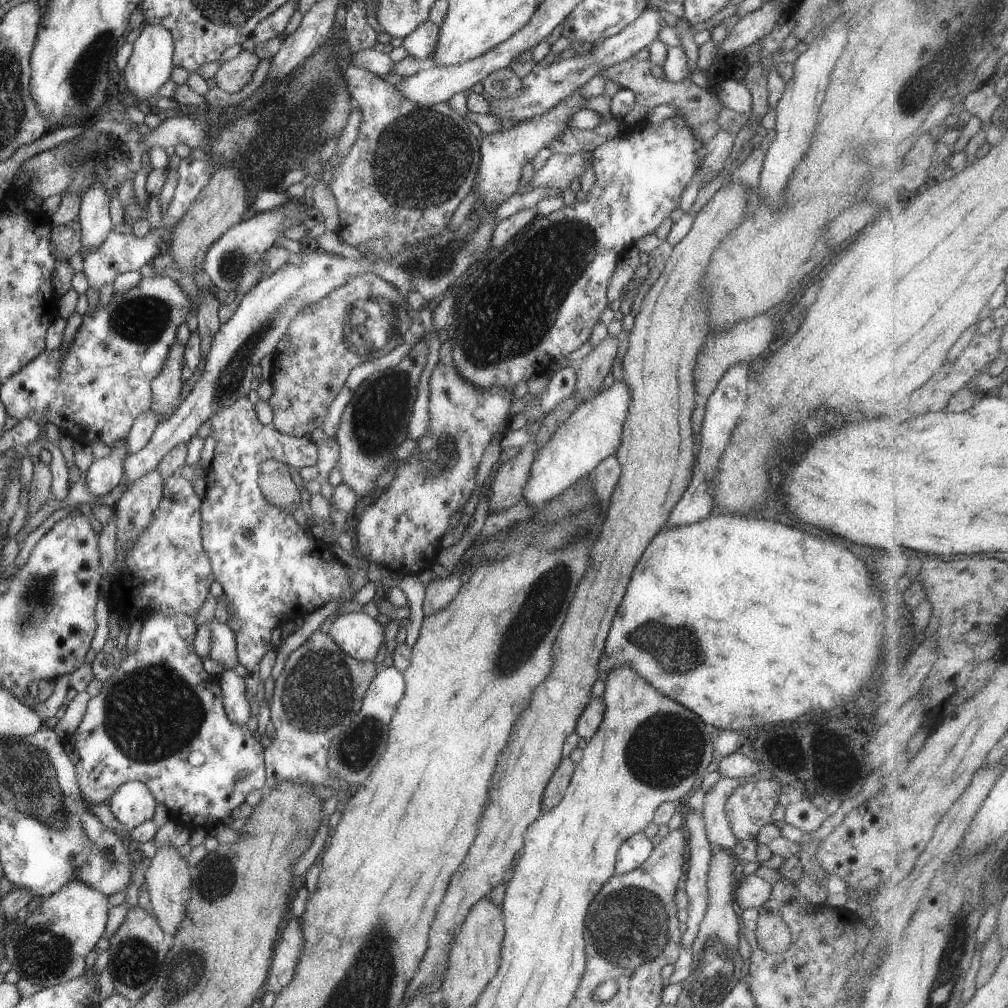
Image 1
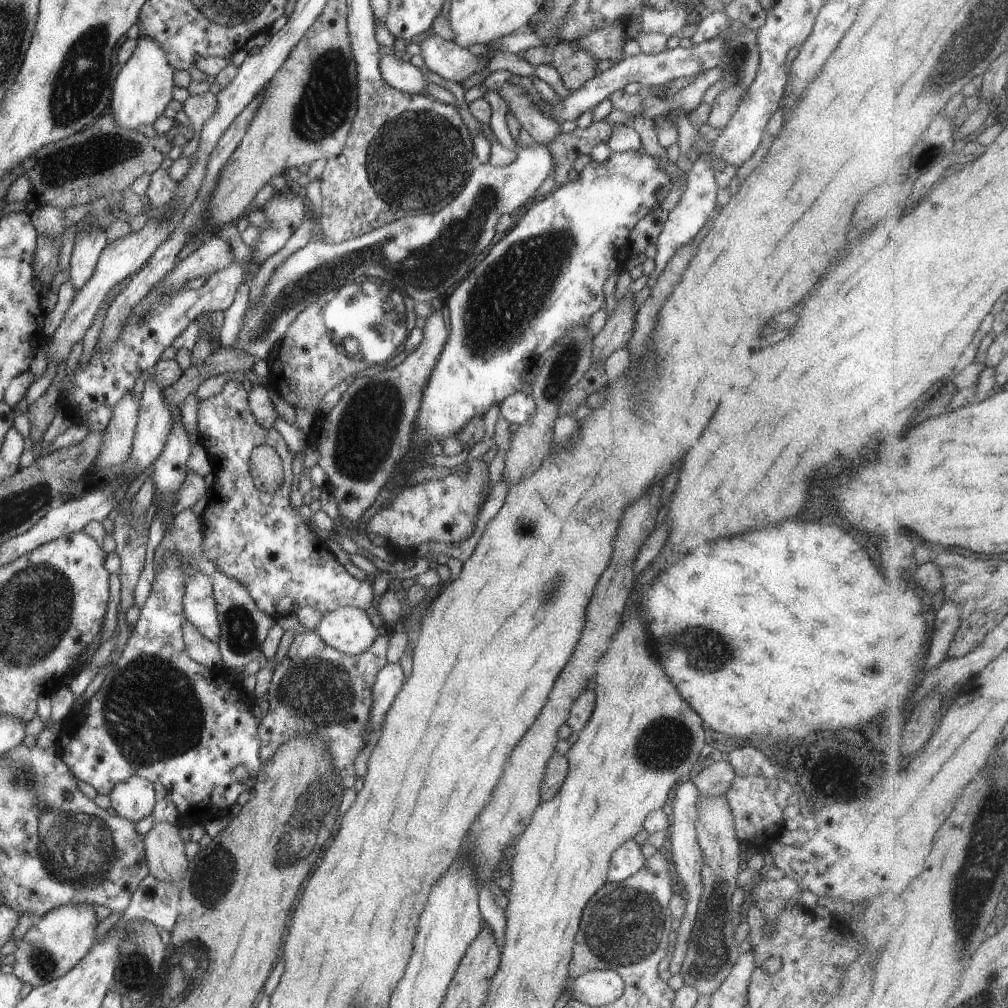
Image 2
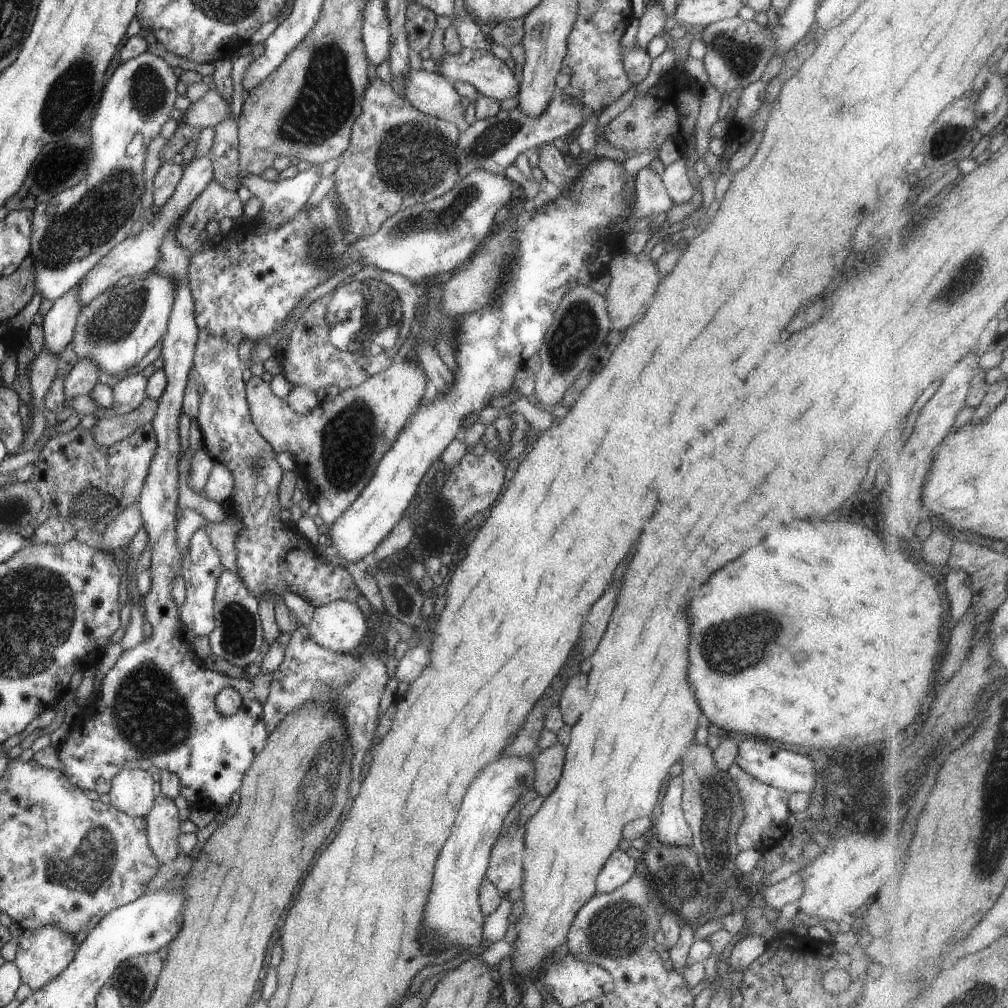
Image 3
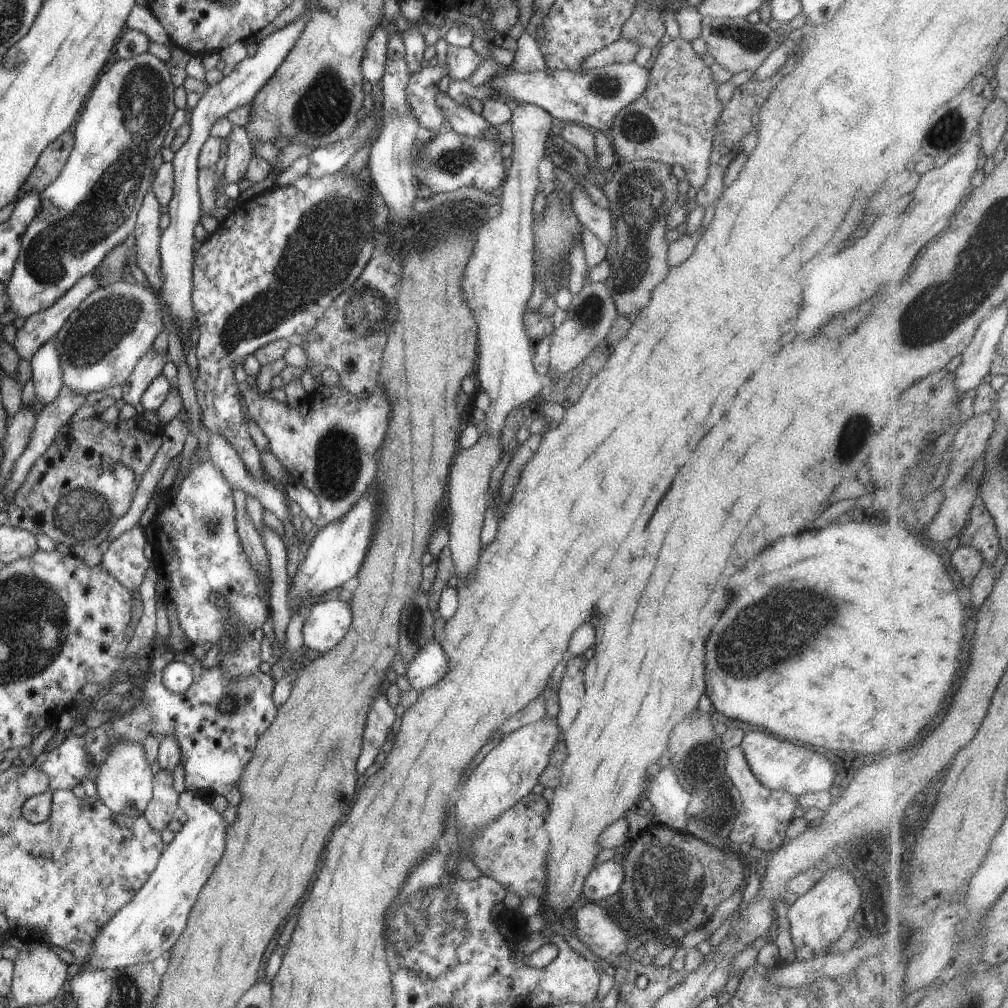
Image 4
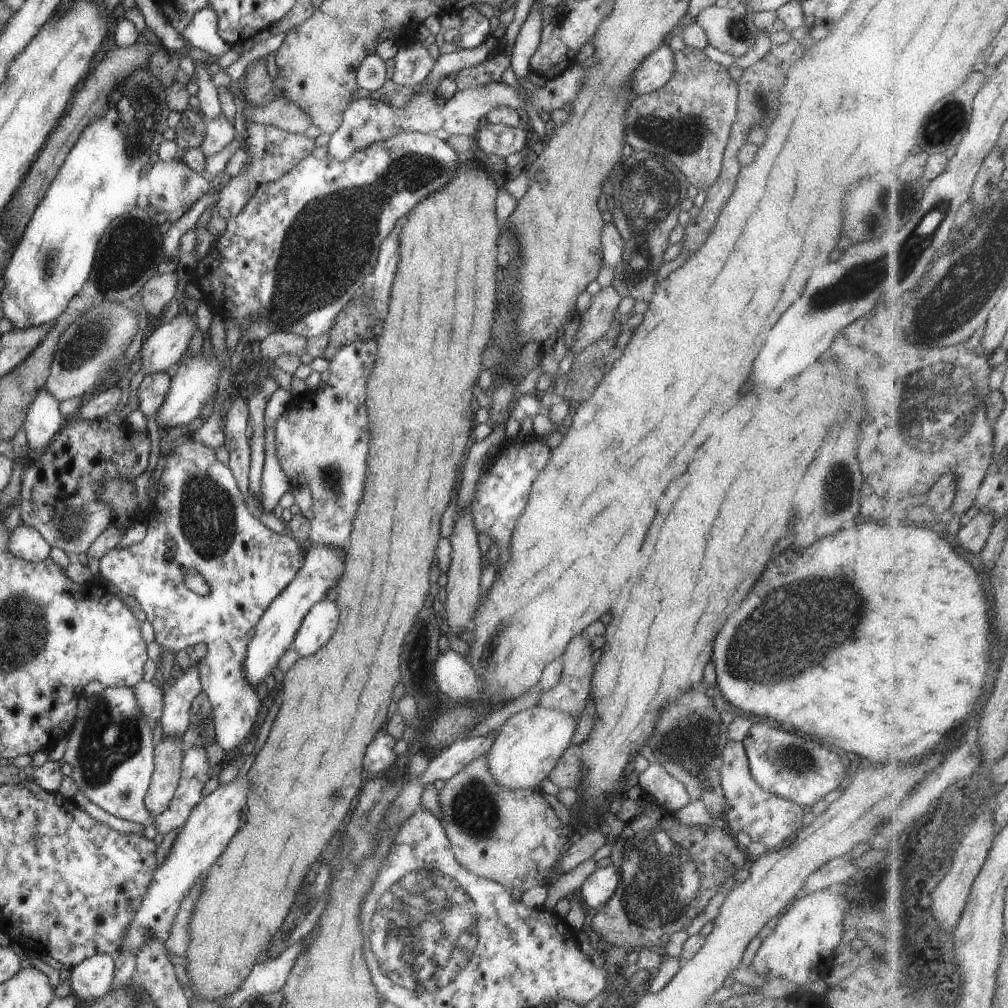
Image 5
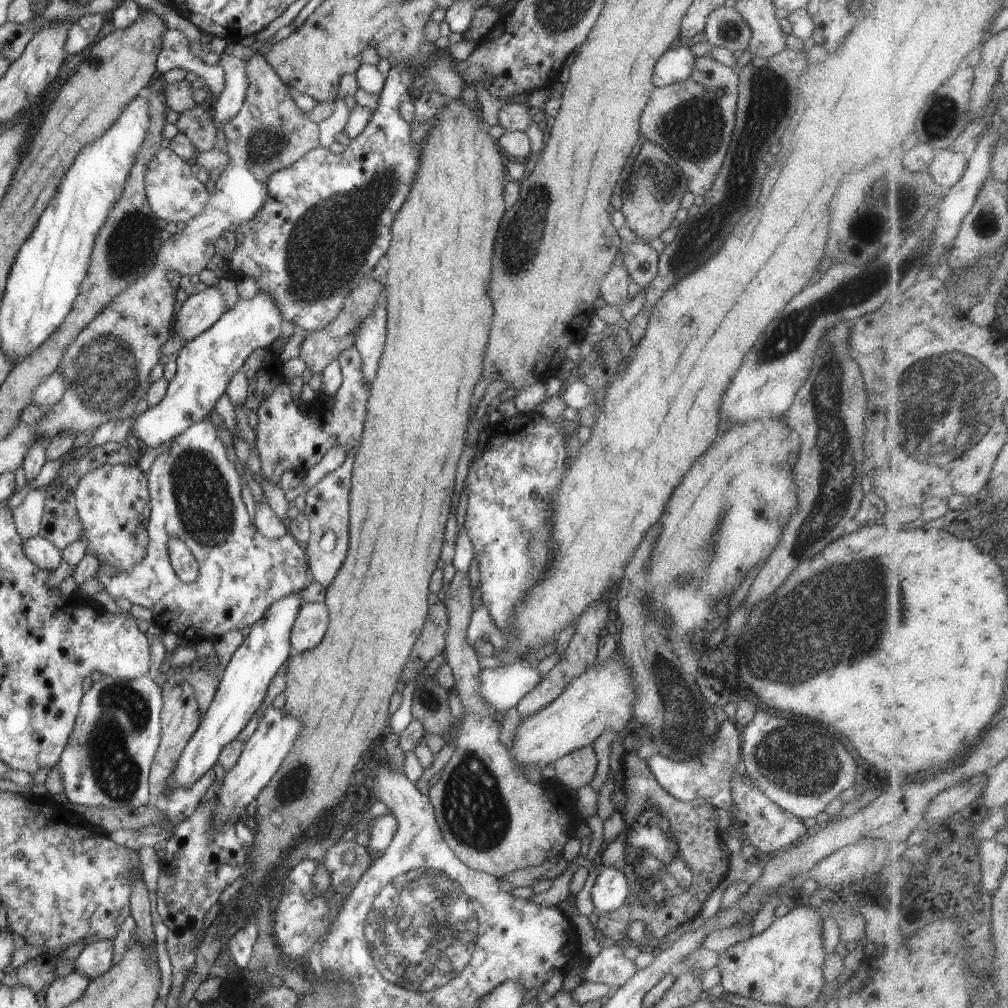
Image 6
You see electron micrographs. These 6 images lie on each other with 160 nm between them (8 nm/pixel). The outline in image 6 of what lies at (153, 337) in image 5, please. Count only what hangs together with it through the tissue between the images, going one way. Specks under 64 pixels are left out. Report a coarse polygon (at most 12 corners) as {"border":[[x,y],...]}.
{"border":[[217,286],[182,302],[171,336],[185,343],[207,330],[223,312]]}

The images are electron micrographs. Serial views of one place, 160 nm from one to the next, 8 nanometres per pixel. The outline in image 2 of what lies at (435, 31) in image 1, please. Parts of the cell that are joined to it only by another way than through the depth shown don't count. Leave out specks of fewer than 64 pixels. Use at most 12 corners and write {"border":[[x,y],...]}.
{"border":[[435,34],[418,46],[424,68],[460,85],[487,68]]}

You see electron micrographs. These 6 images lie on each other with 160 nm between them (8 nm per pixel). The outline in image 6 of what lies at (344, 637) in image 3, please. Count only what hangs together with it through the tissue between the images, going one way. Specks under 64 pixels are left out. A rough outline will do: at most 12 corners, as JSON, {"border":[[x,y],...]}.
{"border":[[303,603],[289,640],[292,654],[313,648],[327,628],[325,603]]}

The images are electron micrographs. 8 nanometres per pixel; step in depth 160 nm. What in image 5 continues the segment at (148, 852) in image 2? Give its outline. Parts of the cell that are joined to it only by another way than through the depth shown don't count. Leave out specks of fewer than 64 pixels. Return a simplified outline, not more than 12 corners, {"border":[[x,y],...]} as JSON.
{"border":[[161,734],[143,798],[151,816],[164,812],[180,776],[181,738]]}

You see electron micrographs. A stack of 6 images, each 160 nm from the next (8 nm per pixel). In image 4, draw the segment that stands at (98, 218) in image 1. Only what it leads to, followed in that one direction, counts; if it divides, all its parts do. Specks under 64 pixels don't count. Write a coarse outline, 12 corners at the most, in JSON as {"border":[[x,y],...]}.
{"border":[[55,336],[29,359],[35,400],[52,403],[63,386]]}

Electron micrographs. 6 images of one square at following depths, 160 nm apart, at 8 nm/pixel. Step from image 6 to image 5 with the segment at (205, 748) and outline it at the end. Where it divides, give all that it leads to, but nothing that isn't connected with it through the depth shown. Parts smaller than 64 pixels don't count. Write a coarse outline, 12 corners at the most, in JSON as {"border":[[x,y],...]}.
{"border":[[311,546],[267,606],[241,672],[256,690],[309,608],[341,578],[343,551]]}

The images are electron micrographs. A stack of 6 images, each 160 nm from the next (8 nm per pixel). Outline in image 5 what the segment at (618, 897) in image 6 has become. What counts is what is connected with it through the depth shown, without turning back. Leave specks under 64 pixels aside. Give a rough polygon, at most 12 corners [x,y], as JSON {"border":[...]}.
{"border":[[597,868],[578,892],[589,909],[599,909],[613,896],[619,872]]}

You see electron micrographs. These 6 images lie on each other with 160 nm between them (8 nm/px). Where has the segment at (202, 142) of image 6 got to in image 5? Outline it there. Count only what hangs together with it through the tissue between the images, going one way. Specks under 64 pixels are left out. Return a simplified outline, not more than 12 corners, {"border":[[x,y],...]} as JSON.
{"border":[[188,107],[174,128],[177,148],[200,147],[206,125]]}

